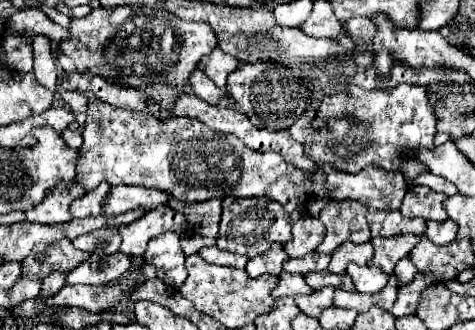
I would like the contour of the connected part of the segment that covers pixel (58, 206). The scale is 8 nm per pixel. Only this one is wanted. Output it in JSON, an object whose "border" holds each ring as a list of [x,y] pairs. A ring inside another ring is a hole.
{"border":[[[78,180],[72,182],[74,184],[60,182],[54,190],[50,190],[40,204],[36,204],[32,210],[26,212],[26,220],[38,224],[56,224],[56,222],[72,220],[70,204],[86,194],[84,186]]]}

